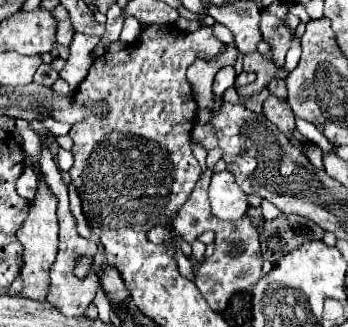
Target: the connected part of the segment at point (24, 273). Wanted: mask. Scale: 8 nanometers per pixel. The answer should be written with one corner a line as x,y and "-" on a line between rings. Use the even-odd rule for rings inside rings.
39,182
37,188
37,196
31,200
31,210
27,220
23,222
23,226
17,230
17,240
23,244
23,270
21,270
21,278
23,278
23,290
19,296
23,298
31,298
37,302
43,302
49,290
49,268
55,262
57,250
59,250
59,226
57,226
57,198
55,194
49,192
49,186
45,186
45,182

